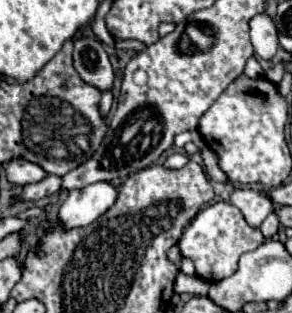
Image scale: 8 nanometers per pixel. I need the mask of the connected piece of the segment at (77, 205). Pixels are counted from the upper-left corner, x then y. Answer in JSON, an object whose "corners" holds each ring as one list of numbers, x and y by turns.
{"corners":[[100,181,90,187,70,191,58,213,60,229,78,229,94,223,102,213,110,209,116,199,116,189,112,183]]}

